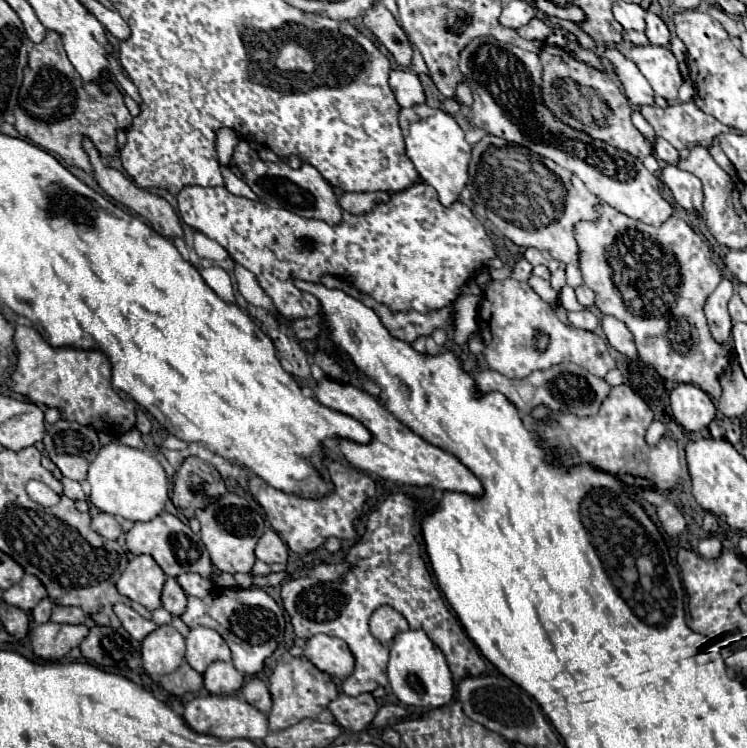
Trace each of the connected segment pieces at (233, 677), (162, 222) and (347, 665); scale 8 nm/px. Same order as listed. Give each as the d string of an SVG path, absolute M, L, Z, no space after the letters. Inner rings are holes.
M213 662L203 672L203 684L211 694L229 696L229 694L235 694L243 686L243 674L239 674L233 664Z
M83 138L83 148L85 148L85 152L89 154L89 160L91 160L91 166L93 166L93 176L95 176L95 180L97 180L97 184L99 184L99 186L101 186L111 198L115 198L117 202L125 204L127 208L131 208L133 212L137 212L139 216L143 216L143 218L151 224L151 228L153 228L155 232L159 232L159 234L163 234L163 236L167 236L167 238L183 236L183 230L181 230L179 218L177 218L175 210L171 208L171 204L169 204L163 196L139 188L139 186L137 186L129 176L125 176L121 170L111 168L111 166L101 158L101 154L97 152L95 144L93 144L89 138Z
M317 634L305 642L305 658L321 672L337 678L347 678L353 672L353 656L345 642L333 636Z

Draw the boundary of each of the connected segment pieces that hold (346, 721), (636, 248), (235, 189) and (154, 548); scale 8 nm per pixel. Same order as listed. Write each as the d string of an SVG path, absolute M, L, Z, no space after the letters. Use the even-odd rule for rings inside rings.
M339 694L333 702L329 702L329 710L341 728L361 732L371 724L379 706L371 694Z
M605 202L597 204L595 220L581 220L575 224L575 240L579 246L579 270L583 282L595 292L595 306L603 314L611 314L625 322L635 336L639 358L651 364L659 376L671 382L689 382L703 388L711 398L721 396L719 378L729 362L727 350L731 348L713 342L709 326L705 322L703 304L707 296L721 282L719 268L711 258L711 250L693 232L693 228L681 218L667 218L661 226L649 226L633 220Z
M219 166L221 170L221 176L223 176L223 182L225 182L225 188L235 194L235 196L243 196L243 198L249 198L249 200L257 200L257 196L249 190L249 186L245 186L245 182L241 182L227 166Z
M161 512L151 522L135 522L135 526L127 532L127 548L135 556L139 556L139 554L153 556L155 562L163 568L163 572L167 576L173 576L173 578L177 574L195 572L195 574L209 580L213 574L213 564L211 564L209 552L207 552L205 544L201 542L199 534L195 534L195 540L193 540L193 530L169 512Z

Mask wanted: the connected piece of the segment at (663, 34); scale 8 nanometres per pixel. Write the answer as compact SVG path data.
M647 12L645 22L647 22L645 36L649 38L649 42L657 44L657 46L669 46L669 36L671 34L669 34L665 22L657 14L653 14L653 12Z

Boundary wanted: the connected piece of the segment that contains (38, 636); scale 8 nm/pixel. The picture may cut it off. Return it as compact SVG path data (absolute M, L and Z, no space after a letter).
M45 622L31 628L29 636L33 642L33 652L43 660L59 660L71 652L71 648L79 646L87 636L89 628L85 624L57 624Z

